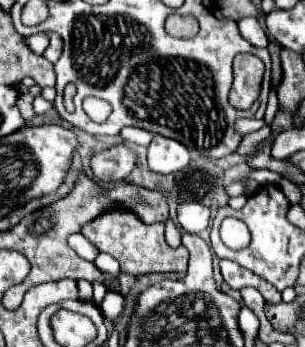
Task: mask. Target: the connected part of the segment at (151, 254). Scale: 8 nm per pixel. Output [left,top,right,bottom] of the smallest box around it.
[82,207,188,277]

